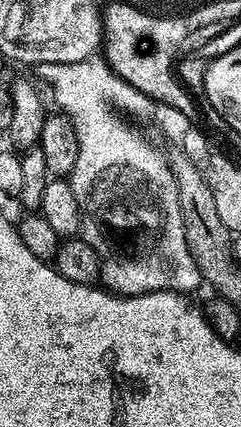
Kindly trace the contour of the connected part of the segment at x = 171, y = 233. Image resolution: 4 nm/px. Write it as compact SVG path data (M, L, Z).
M73 99L73 107L65 103L59 111L72 121L79 141L79 161L75 161L75 169L68 175L67 182L81 210L80 238L86 239L97 250L104 286L122 297L156 291L190 293L202 286L199 269L187 249L187 237L183 237L183 213L179 209L179 193L170 160L164 159L156 146L145 147L149 139L140 135L129 119L113 115L109 103L97 103L97 99Z

